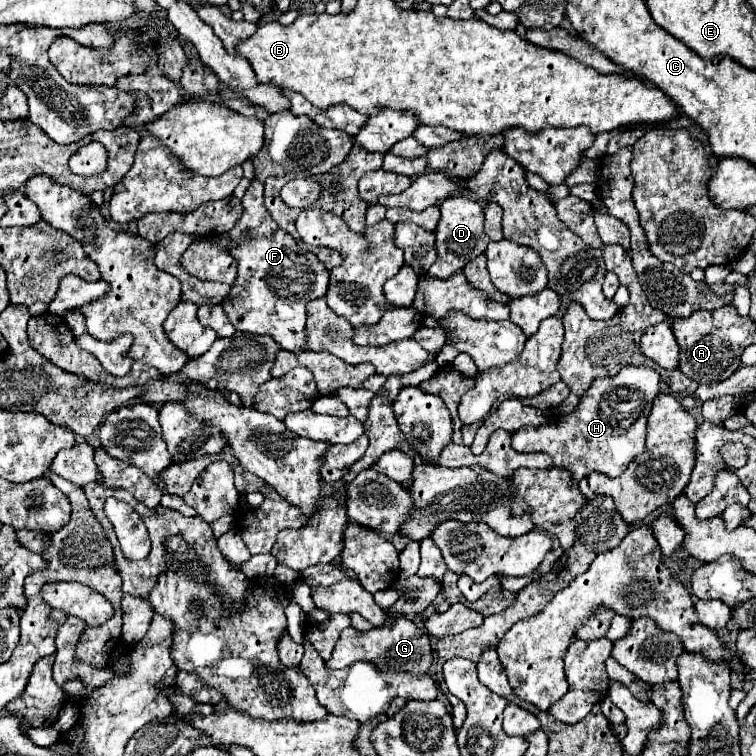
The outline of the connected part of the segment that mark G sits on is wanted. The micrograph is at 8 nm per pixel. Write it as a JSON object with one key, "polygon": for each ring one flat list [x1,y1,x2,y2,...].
{"polygon":[[397,618,391,626,373,628,367,632,359,632,355,628,345,628,333,648,331,660,327,660,325,664,327,664,327,668,339,670,339,668,347,668,349,664,355,664,359,660,371,662,383,672,411,672,411,674,427,672,433,664,429,634,425,630,421,630,409,618]]}

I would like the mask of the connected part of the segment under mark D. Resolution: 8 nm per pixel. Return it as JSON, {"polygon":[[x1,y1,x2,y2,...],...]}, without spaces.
{"polygon":[[455,196,455,198,443,200,439,208,441,208,441,220,435,230,439,256,427,274,443,280,455,274,457,270,465,268,465,264,477,258,479,254,483,254,489,244,489,236,483,232,483,206,479,202,463,198,463,196]]}

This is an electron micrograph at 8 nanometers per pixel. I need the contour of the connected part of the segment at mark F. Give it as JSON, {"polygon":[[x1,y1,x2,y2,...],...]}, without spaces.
{"polygon":[[253,180,251,186,247,188,243,200,243,214,235,222,235,226,229,230,229,236,247,236,243,244,229,248,231,256,237,258,239,262,239,276,235,286,231,288,229,296,223,300,225,314,231,318,231,324,241,330,241,332,251,332,251,334,267,334,273,336,273,340,289,352,301,352,305,346,305,304,321,298,327,292,329,284,329,272,327,268,317,260,317,256,309,250,303,250,297,240,283,232,267,212,263,204,263,182]]}

